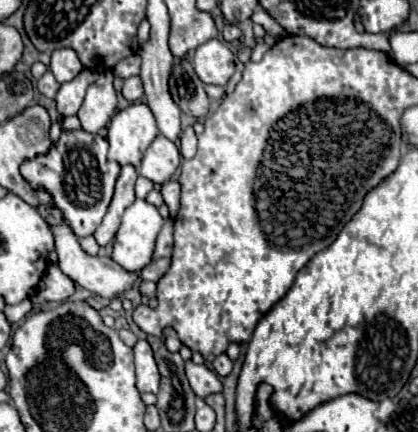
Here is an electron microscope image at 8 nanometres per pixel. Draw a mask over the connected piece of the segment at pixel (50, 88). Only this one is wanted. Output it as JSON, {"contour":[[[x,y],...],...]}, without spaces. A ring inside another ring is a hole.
{"contour":[[[45,72],[43,74],[43,78],[39,78],[39,92],[43,94],[43,96],[47,96],[47,98],[55,98],[55,94],[57,94],[57,90],[59,90],[59,82],[55,80],[55,76],[53,76],[53,72]]]}

